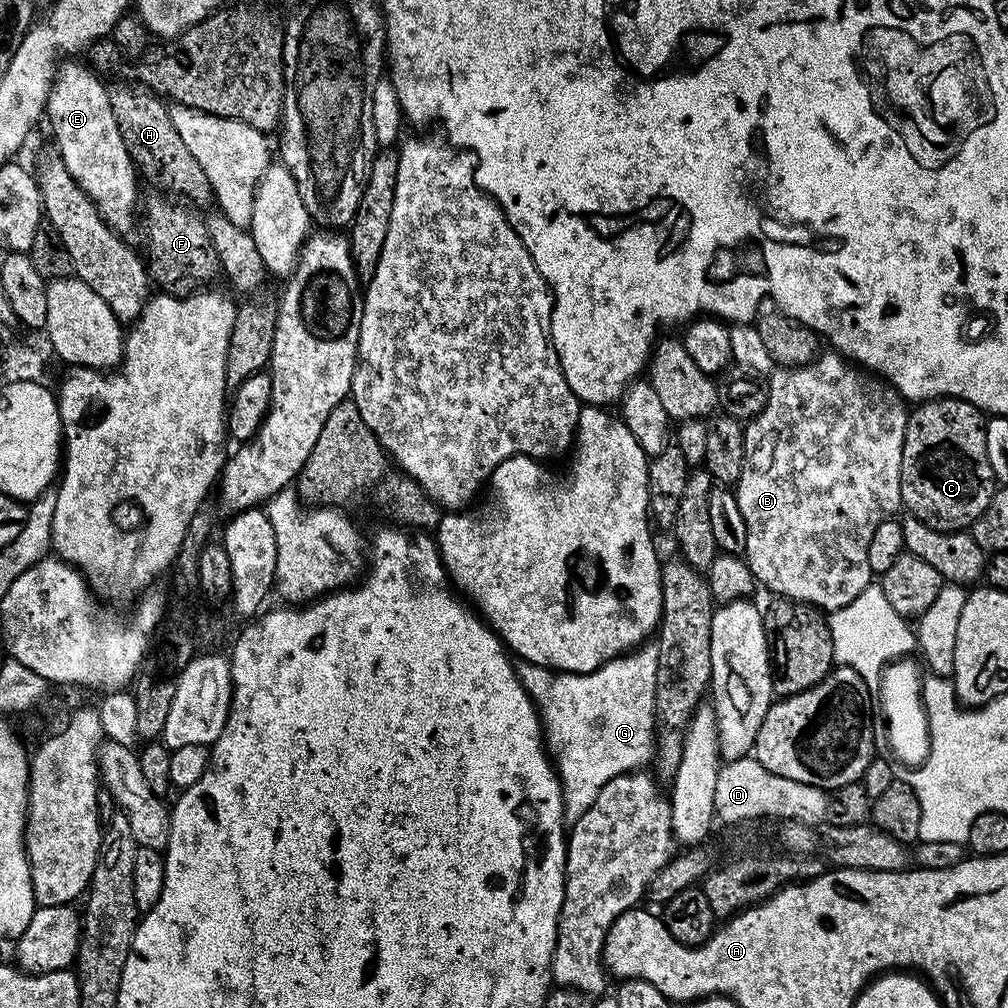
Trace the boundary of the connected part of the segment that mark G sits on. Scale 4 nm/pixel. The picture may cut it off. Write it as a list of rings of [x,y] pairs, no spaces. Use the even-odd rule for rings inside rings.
[[[641,646],[627,655],[617,656],[615,660],[608,660],[600,668],[595,668],[593,672],[581,674],[578,672],[561,672],[551,668],[543,668],[537,664],[527,662],[521,663],[518,668],[518,675],[522,686],[527,690],[528,697],[532,699],[536,705],[536,711],[540,713],[540,722],[542,725],[542,735],[551,759],[554,761],[556,775],[560,778],[560,787],[564,790],[564,815],[569,821],[577,820],[582,814],[586,814],[586,810],[590,810],[590,806],[594,802],[594,798],[598,798],[598,790],[602,790],[602,786],[606,786],[606,782],[610,782],[610,778],[618,778],[627,772],[635,772],[643,769],[644,764],[653,759],[654,745],[656,742],[656,729],[658,721],[656,719],[656,671],[658,670],[658,662],[656,661],[656,648],[650,646]]]

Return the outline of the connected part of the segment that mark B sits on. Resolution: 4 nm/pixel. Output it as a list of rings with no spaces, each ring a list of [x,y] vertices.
[[[835,350],[821,351],[820,355],[801,368],[777,367],[767,377],[768,401],[757,414],[756,419],[744,424],[746,438],[746,462],[742,466],[742,478],[734,485],[738,510],[742,510],[742,518],[746,518],[746,550],[743,559],[747,560],[757,581],[764,584],[780,598],[800,600],[825,613],[831,614],[845,608],[862,590],[873,583],[874,573],[870,570],[870,538],[874,538],[874,530],[889,518],[901,511],[900,475],[902,474],[902,446],[908,425],[909,409],[906,401],[887,380],[867,371],[861,370],[855,363],[849,362]]]

